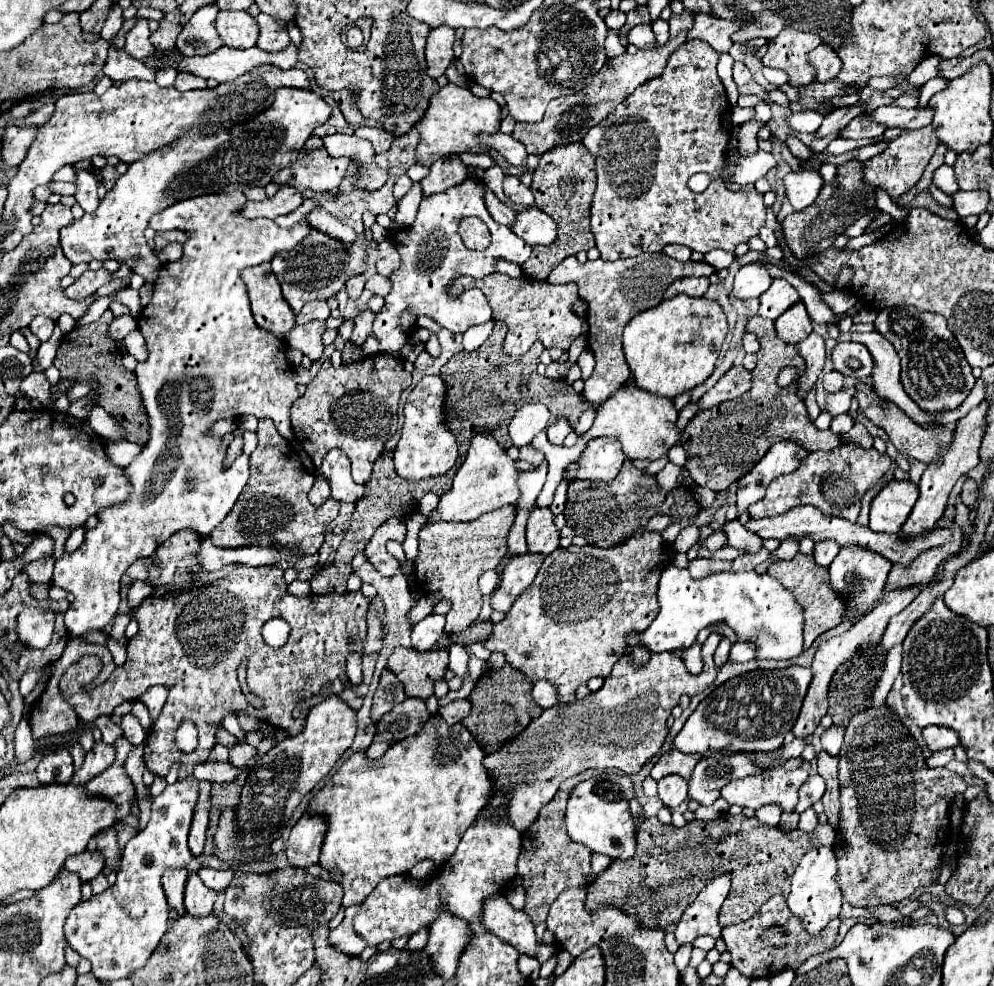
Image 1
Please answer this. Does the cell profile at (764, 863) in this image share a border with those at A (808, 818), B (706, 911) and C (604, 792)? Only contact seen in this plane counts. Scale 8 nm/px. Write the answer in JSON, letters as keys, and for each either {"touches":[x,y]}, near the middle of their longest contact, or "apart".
{"A":{"touches":[807,831]},"B":{"touches":[700,891]},"C":{"touches":[634,850]}}

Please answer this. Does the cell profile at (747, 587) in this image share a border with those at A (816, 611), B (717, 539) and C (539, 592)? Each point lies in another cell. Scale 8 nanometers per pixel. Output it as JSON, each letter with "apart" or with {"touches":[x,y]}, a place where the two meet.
{"A":{"touches":[796,603]},"B":"apart","C":{"touches":[657,608]}}

